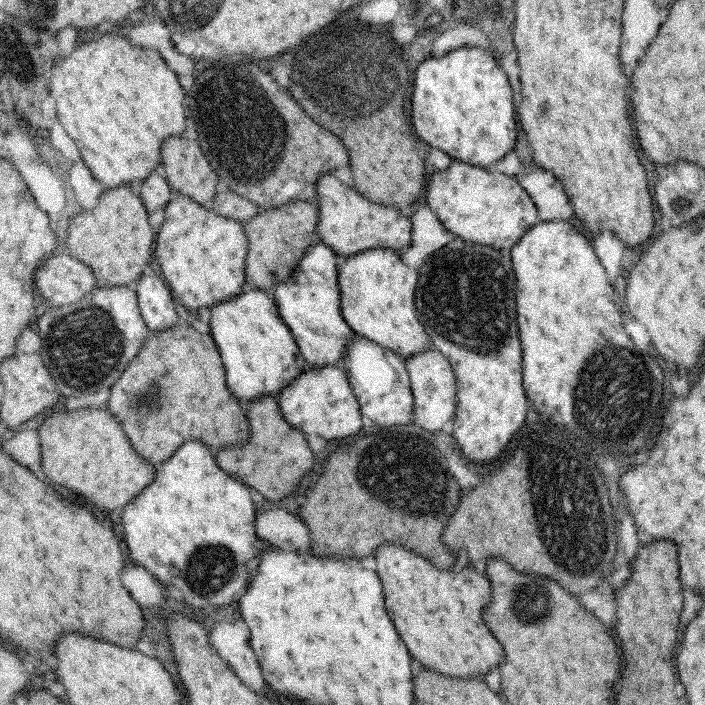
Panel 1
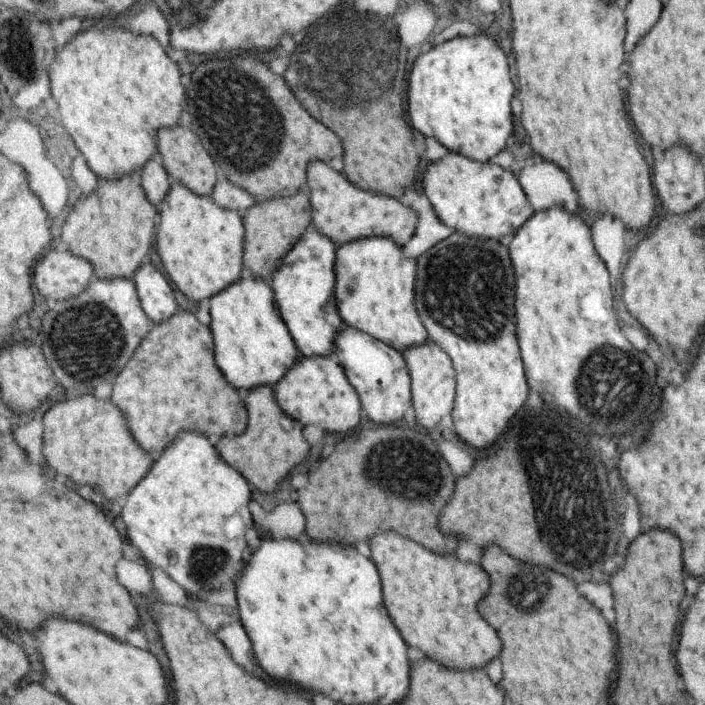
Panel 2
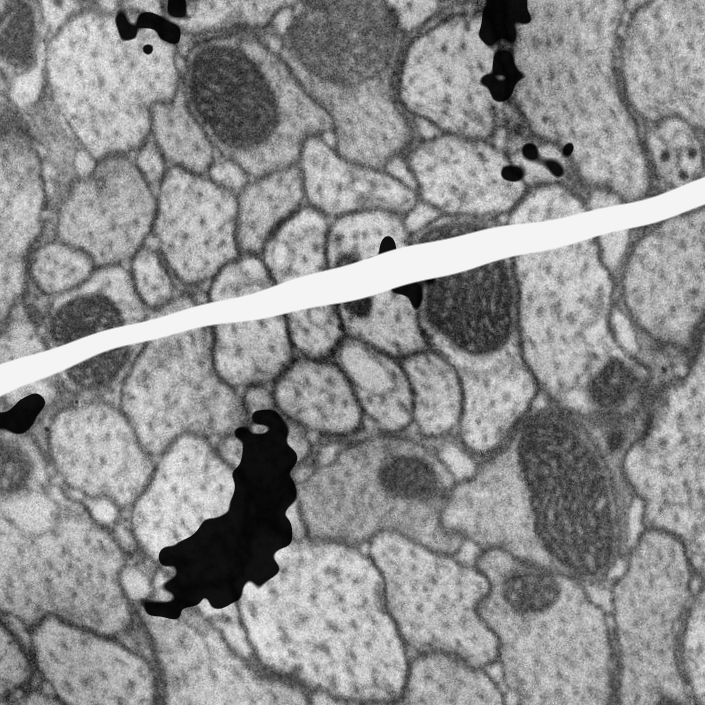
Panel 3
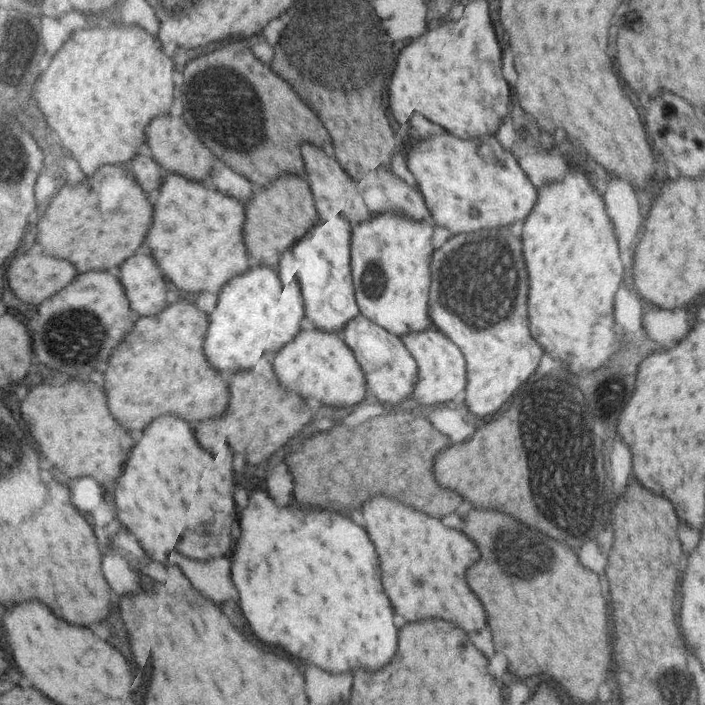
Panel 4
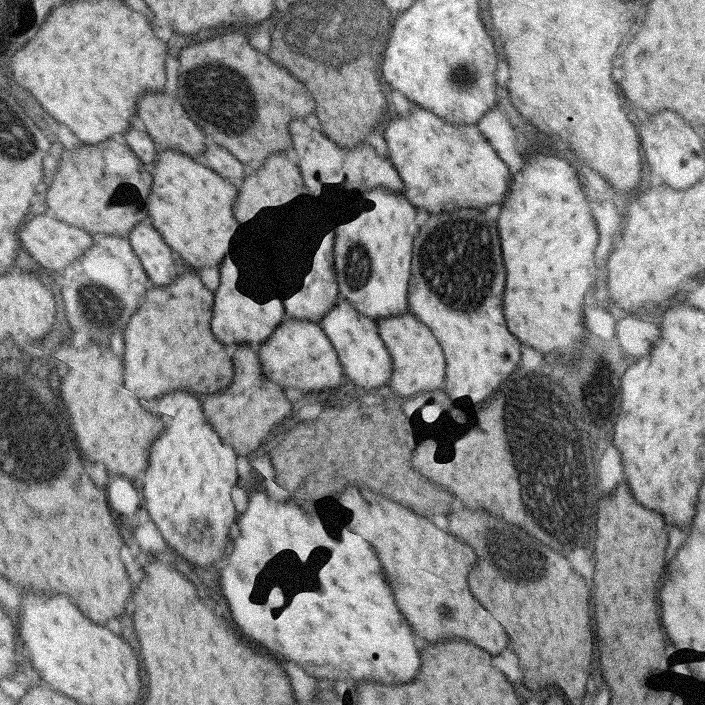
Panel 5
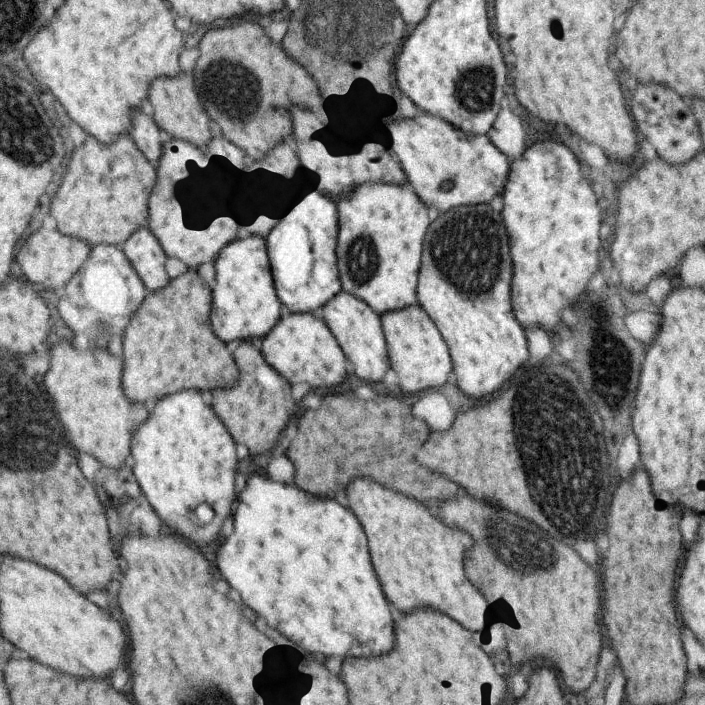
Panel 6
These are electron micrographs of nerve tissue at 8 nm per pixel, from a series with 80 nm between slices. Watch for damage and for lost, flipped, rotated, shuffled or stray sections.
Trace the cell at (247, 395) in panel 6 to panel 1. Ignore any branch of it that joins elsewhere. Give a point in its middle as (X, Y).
(278, 458)

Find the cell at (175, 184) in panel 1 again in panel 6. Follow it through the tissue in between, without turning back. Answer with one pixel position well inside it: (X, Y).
(176, 103)

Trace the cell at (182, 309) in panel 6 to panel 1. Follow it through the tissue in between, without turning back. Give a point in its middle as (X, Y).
(178, 391)

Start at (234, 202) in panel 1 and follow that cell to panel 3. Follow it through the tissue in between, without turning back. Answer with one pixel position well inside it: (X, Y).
(226, 173)

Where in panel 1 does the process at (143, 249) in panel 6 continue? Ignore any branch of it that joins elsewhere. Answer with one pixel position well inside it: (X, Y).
(157, 307)

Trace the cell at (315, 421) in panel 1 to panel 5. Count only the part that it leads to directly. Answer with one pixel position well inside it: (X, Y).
(298, 355)

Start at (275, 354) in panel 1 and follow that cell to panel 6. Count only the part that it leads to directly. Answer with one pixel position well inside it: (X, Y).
(247, 307)

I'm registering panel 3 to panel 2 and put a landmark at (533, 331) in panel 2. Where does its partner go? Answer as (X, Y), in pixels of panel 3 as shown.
(538, 346)

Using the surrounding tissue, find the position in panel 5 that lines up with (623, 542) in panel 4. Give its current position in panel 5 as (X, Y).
(611, 555)

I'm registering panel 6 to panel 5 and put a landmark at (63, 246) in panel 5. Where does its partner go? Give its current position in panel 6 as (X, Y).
(63, 266)

